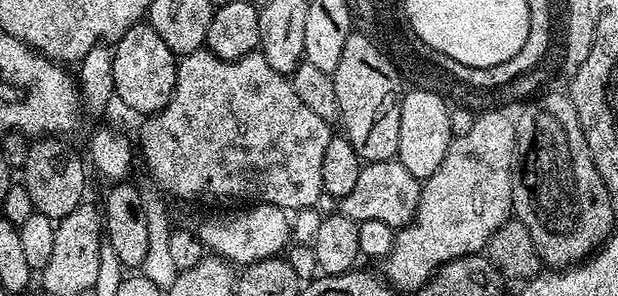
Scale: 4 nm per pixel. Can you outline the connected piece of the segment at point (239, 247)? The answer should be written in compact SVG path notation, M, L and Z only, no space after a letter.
M253 204L247 210L248 212L224 212L221 216L212 216L205 222L201 228L198 228L198 235L205 249L209 253L221 256L233 266L243 266L253 264L262 258L279 256L289 247L288 240L288 216L285 209L274 206L273 204Z

